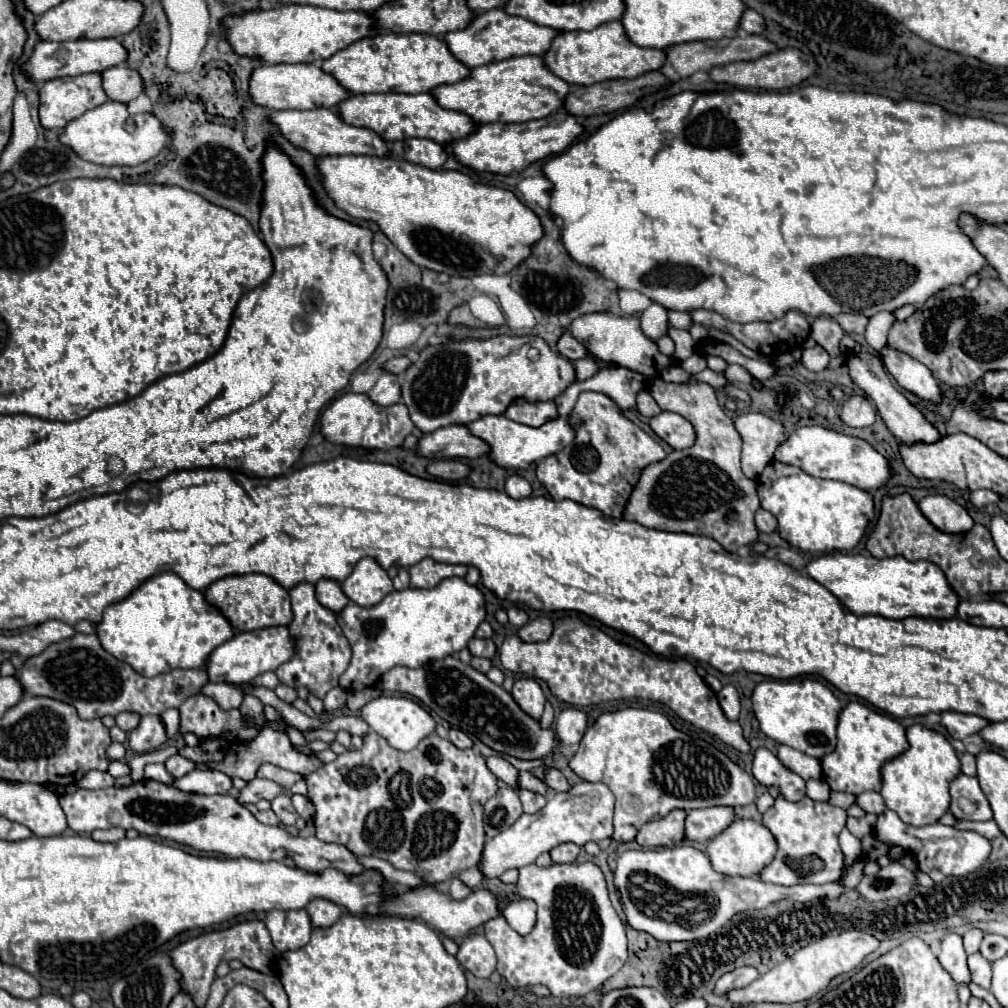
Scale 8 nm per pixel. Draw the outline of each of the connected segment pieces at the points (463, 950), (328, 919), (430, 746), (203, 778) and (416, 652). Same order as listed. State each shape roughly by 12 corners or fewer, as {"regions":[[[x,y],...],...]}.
{"regions":[[[467,935],[455,957],[475,977],[489,977],[497,963],[483,935]],[[313,899],[305,909],[313,927],[329,927],[341,917],[341,907]],[[367,733],[305,777],[317,839],[429,883],[479,863],[497,777]],[[193,769],[171,783],[185,793],[217,795],[231,789],[231,777]],[[463,577],[349,603],[345,691],[457,653],[485,597]]]}

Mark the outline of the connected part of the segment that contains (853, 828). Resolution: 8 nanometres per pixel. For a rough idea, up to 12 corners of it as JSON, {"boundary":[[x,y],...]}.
{"boundary":[[875,813],[865,817],[849,817],[847,829],[855,837],[875,831]]}

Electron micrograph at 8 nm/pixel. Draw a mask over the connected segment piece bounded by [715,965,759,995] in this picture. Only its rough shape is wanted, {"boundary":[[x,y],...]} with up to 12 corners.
{"boundary":[[741,967],[725,973],[715,993],[725,995],[759,977],[757,969]]}

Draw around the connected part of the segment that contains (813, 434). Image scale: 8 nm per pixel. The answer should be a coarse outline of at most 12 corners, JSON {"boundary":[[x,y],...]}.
{"boundary":[[801,427],[775,459],[877,491],[891,463],[867,441]]}

